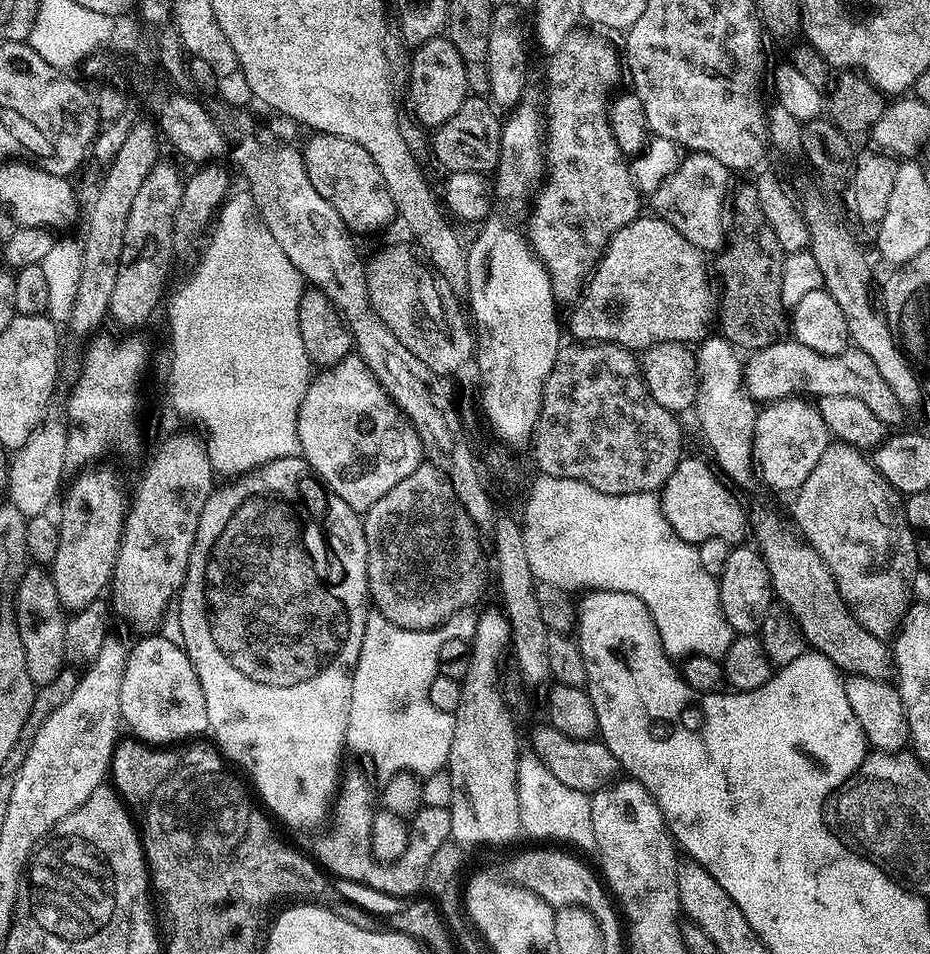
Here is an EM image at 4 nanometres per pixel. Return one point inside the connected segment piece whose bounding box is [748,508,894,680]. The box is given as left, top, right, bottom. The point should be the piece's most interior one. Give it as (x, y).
(800, 578)

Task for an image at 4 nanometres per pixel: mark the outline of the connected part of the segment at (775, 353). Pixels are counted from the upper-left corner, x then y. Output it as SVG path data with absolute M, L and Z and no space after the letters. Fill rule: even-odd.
M781 338L775 344L753 351L749 356L752 357L749 360L747 357L746 360L746 380L754 389L757 401L787 400L797 394L804 394L800 392L809 392L813 398L830 394L846 394L854 398L862 398L862 402L866 402L866 406L870 406L870 410L874 410L874 414L878 414L878 418L886 426L900 424L904 420L906 405L900 400L898 394L894 394L894 390L890 388L886 378L882 378L882 374L878 374L878 366L874 366L874 358L862 354L860 349L855 346L849 347L848 351L838 356L823 356L818 354L818 350L810 350L810 346L802 346L794 338Z

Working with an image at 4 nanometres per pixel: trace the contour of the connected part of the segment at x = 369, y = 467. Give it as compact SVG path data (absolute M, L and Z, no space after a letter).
M350 354L335 368L317 375L309 383L298 414L298 438L303 460L324 481L328 491L361 514L374 506L382 494L394 490L402 478L410 478L410 474L414 474L424 460L424 448L416 431L397 410L396 404L386 394L378 378L374 378L366 362L355 354Z

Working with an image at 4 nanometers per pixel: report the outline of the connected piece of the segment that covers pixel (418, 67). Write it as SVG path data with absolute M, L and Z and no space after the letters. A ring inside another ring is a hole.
M443 35L436 36L430 42L420 45L411 53L412 65L408 68L408 104L420 124L430 130L437 130L464 105L470 95L468 89L469 65L454 50L454 46Z

